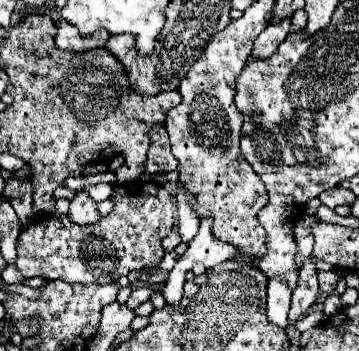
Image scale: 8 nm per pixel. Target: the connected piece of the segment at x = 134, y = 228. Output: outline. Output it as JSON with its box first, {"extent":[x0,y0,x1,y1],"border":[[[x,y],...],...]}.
{"extent":[16,179,174,285],"border":[[[154,179],[134,183],[134,187],[118,185],[114,195],[114,209],[102,217],[96,225],[76,225],[70,221],[68,215],[64,217],[36,217],[30,221],[26,229],[20,231],[16,241],[16,267],[24,277],[44,277],[44,279],[62,279],[68,283],[98,283],[106,285],[112,281],[118,281],[122,275],[128,275],[134,269],[158,265],[164,257],[162,239],[168,235],[168,231],[174,225],[174,205],[168,195],[168,191],[156,183]]]}

